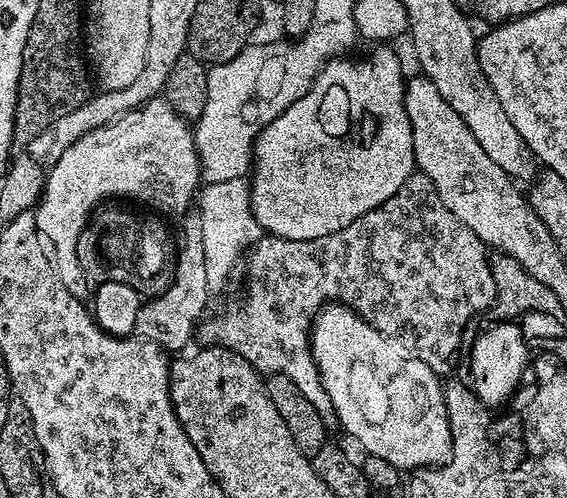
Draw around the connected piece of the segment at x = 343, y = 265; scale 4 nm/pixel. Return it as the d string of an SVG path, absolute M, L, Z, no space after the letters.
M414 171L407 183L387 199L387 203L367 211L367 215L355 219L351 227L343 227L343 231L335 231L335 235L306 241L262 236L248 250L243 261L243 273L244 269L245 306L241 313L229 313L218 319L217 330L213 333L217 341L214 342L243 355L243 359L247 359L247 363L254 365L262 375L287 375L287 379L295 382L299 391L311 399L329 427L337 425L337 412L323 387L317 364L313 362L313 350L309 347L313 319L322 305L326 302L340 303L353 309L368 325L401 342L406 350L420 351L424 354L423 360L438 375L445 375L461 345L461 336L469 320L476 313L483 312L499 293L487 246L478 239L475 231L447 211L431 179L419 171Z

